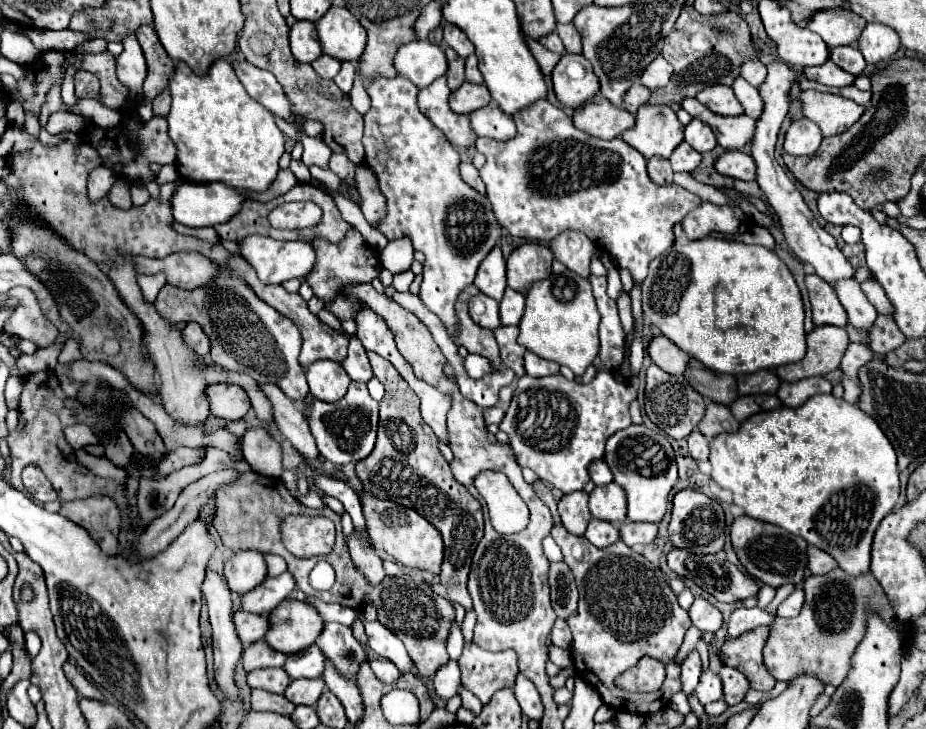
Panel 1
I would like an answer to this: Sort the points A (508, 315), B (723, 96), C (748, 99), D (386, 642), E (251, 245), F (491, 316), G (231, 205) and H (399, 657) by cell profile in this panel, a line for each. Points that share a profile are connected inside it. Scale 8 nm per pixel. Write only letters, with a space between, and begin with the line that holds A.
A
B
C
D H
E
F
G

